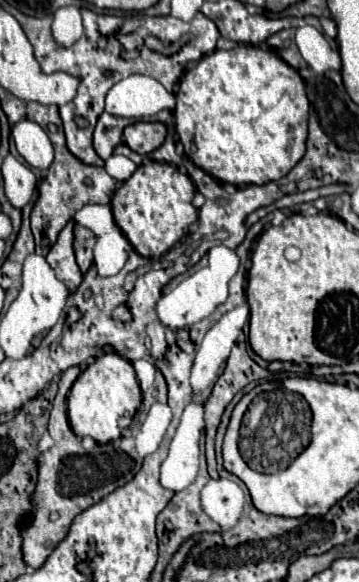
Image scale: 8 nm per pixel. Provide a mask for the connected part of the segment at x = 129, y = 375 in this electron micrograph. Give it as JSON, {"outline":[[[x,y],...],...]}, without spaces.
{"outline":[[[106,353],[88,365],[68,395],[68,421],[78,437],[92,437],[98,443],[114,441],[132,423],[142,393],[134,367],[118,353]]]}

